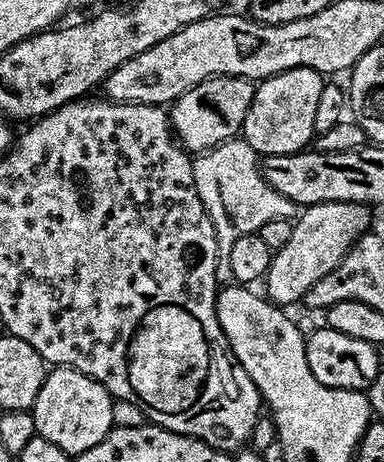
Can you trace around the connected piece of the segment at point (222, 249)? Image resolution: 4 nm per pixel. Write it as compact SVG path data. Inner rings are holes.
M243 139L225 141L216 149L196 154L193 157L193 174L199 199L203 199L203 207L215 227L218 258L228 259L231 243L235 243L239 235L260 231L263 223L271 223L271 219L293 219L298 216L299 206L279 195L275 187L265 182L259 155Z

